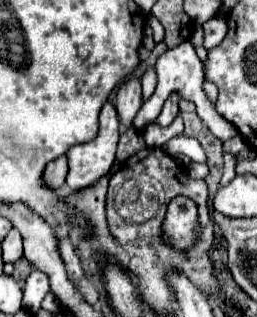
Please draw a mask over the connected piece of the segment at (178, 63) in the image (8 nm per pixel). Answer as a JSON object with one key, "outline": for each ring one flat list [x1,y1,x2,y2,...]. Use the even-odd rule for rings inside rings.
{"outline":[[184,41,184,43,180,43,178,47,168,49,164,55,160,55,160,59,156,61,156,73,158,73,158,87,156,87,154,95,142,105,142,109,138,111,138,117,134,119,134,127,136,127,138,131,142,131,146,125,150,125,150,123,156,121,158,113,162,111,164,101,166,101,172,93,178,93,182,99,192,101,192,103,196,105,196,111,198,111,200,119,206,123,208,129,234,129,234,127,230,127,230,123,228,123,226,119,222,119,222,117,216,113,212,101,210,101,208,95,204,93,204,87,202,87,202,83,204,83,202,61,198,59,198,55,196,55,196,51,194,51,194,45,192,45,190,41]]}

